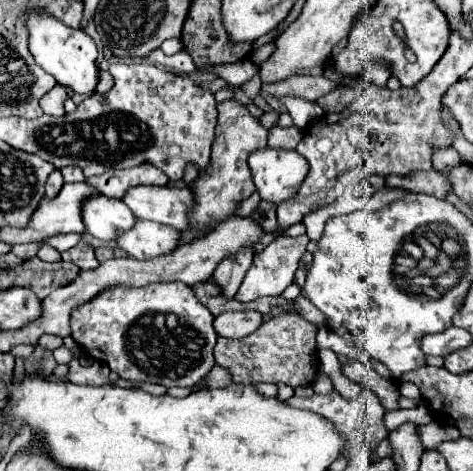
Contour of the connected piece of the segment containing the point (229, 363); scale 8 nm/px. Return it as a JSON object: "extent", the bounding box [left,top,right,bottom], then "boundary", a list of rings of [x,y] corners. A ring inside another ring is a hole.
{"extent":[215,313,319,389],"boundary":[[[293,313],[277,315],[269,323],[263,323],[249,337],[243,337],[243,339],[219,337],[217,345],[215,345],[215,361],[217,361],[217,365],[225,367],[231,373],[231,379],[235,383],[285,383],[295,389],[299,385],[311,385],[319,371],[317,339],[315,337],[317,337],[317,327],[309,321],[305,321],[303,317],[293,315]]]}

